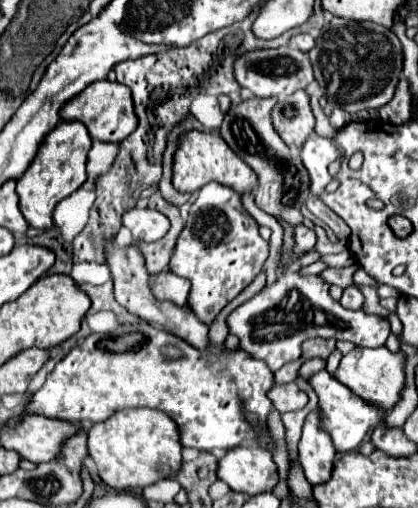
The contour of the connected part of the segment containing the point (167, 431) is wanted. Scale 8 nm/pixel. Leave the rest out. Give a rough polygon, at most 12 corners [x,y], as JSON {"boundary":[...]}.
{"boundary":[[151,408],[119,410],[87,432],[115,490],[173,478],[179,428]]}

